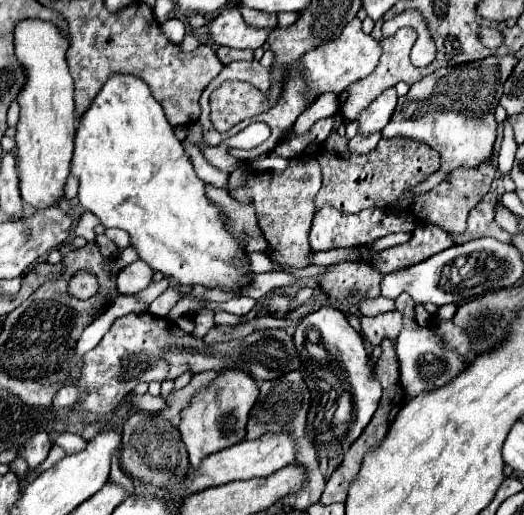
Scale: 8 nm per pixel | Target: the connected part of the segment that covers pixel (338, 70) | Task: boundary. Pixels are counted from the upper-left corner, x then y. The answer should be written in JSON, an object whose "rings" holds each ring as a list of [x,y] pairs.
{"rings":[[[355,17],[351,23],[347,23],[347,27],[343,29],[341,37],[335,39],[335,41],[329,41],[325,45],[321,45],[319,49],[313,49],[311,53],[307,53],[303,59],[301,59],[301,71],[293,71],[287,79],[287,85],[283,89],[283,95],[279,99],[279,103],[267,111],[267,113],[261,113],[259,117],[255,117],[253,121],[263,121],[271,127],[271,137],[267,139],[267,143],[261,143],[259,147],[251,149],[251,151],[241,151],[241,149],[229,149],[229,155],[241,159],[241,161],[251,161],[253,157],[261,155],[263,151],[267,149],[273,149],[281,137],[291,129],[291,125],[295,123],[295,119],[323,93],[341,93],[347,89],[347,85],[367,77],[375,67],[377,67],[377,61],[381,57],[381,45],[371,39],[371,35],[365,35],[361,31],[361,21]]]}

